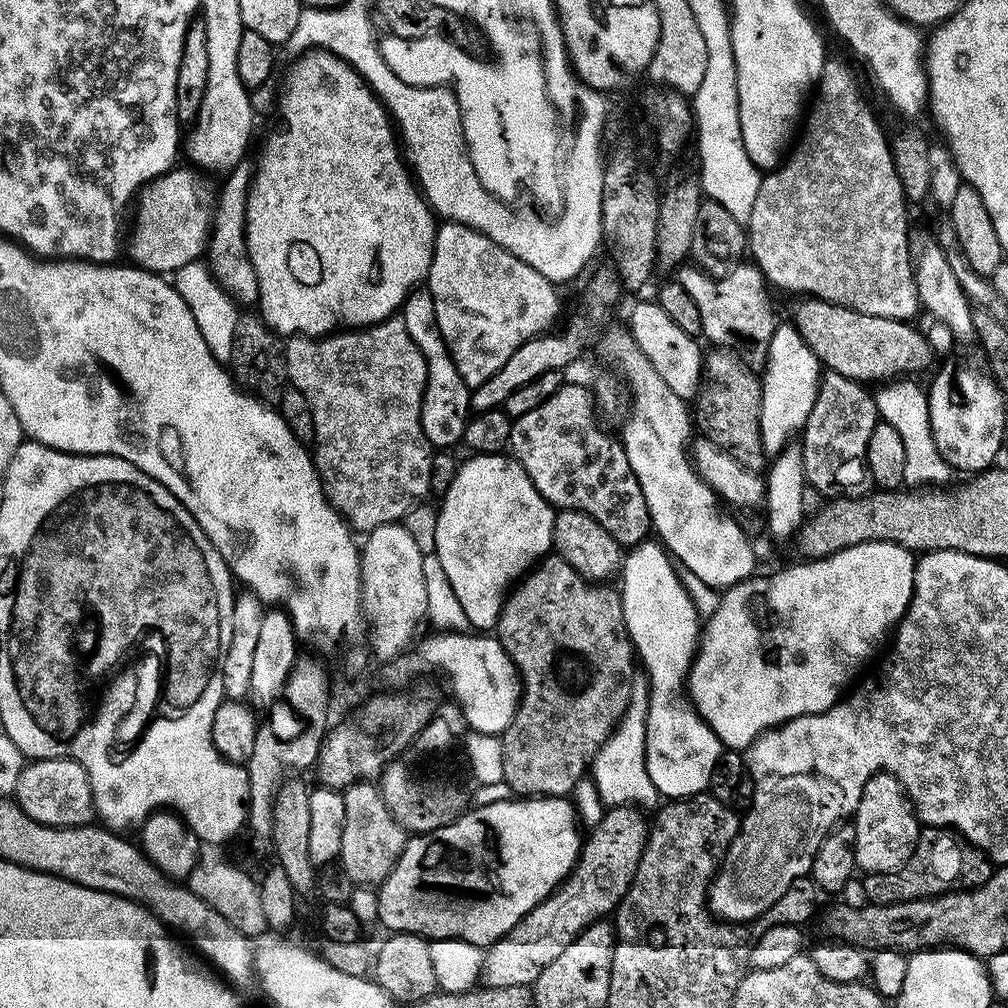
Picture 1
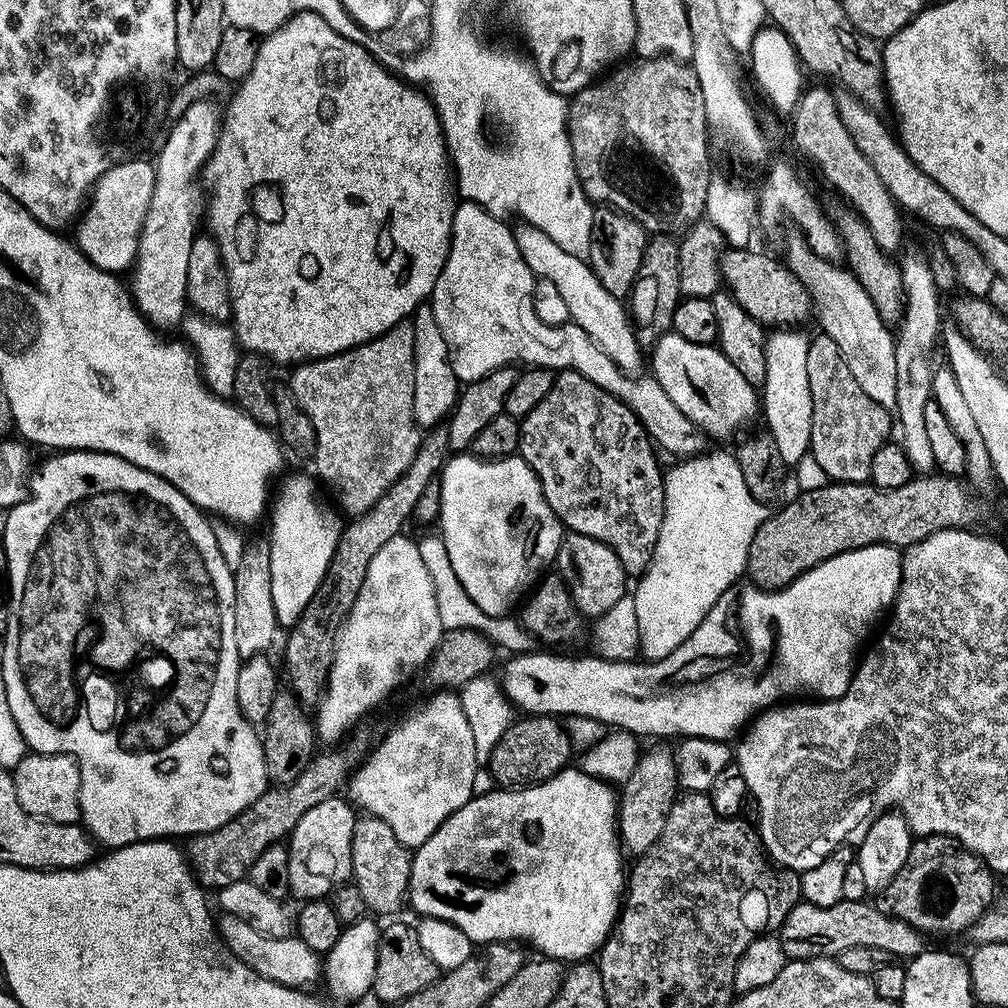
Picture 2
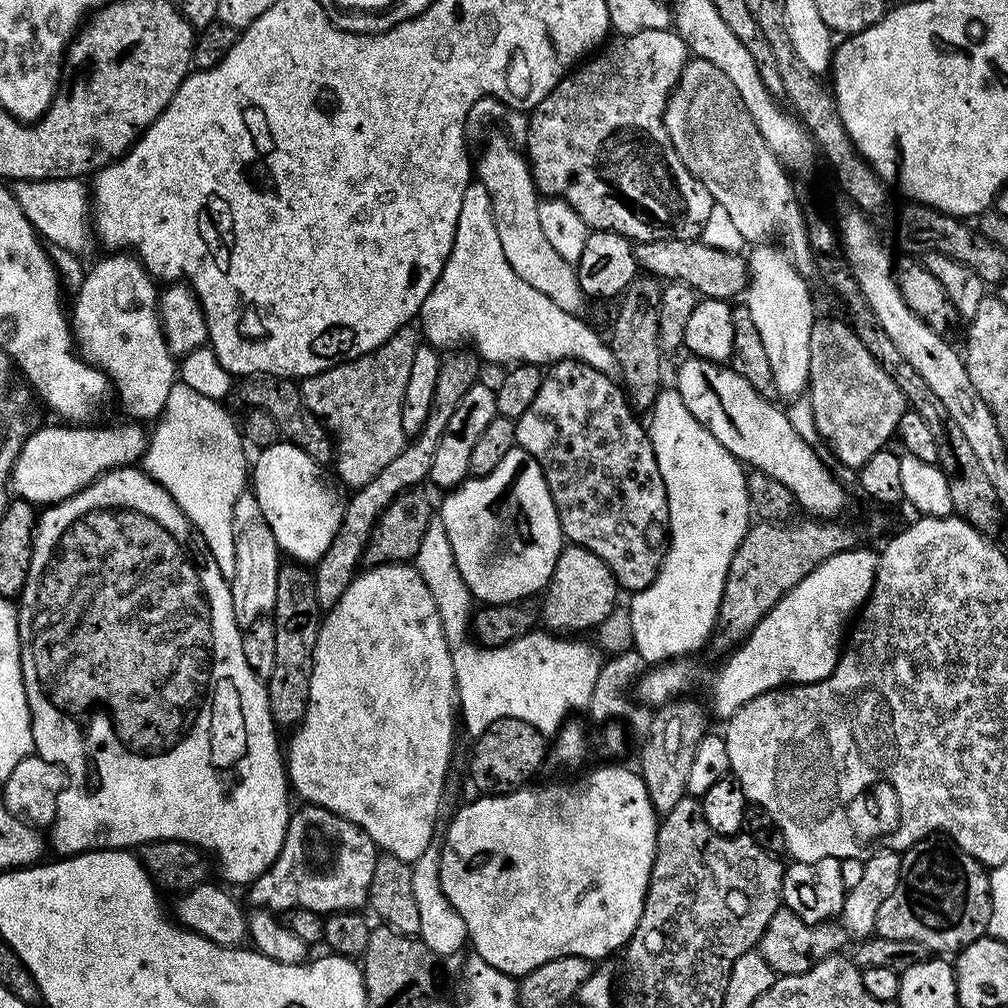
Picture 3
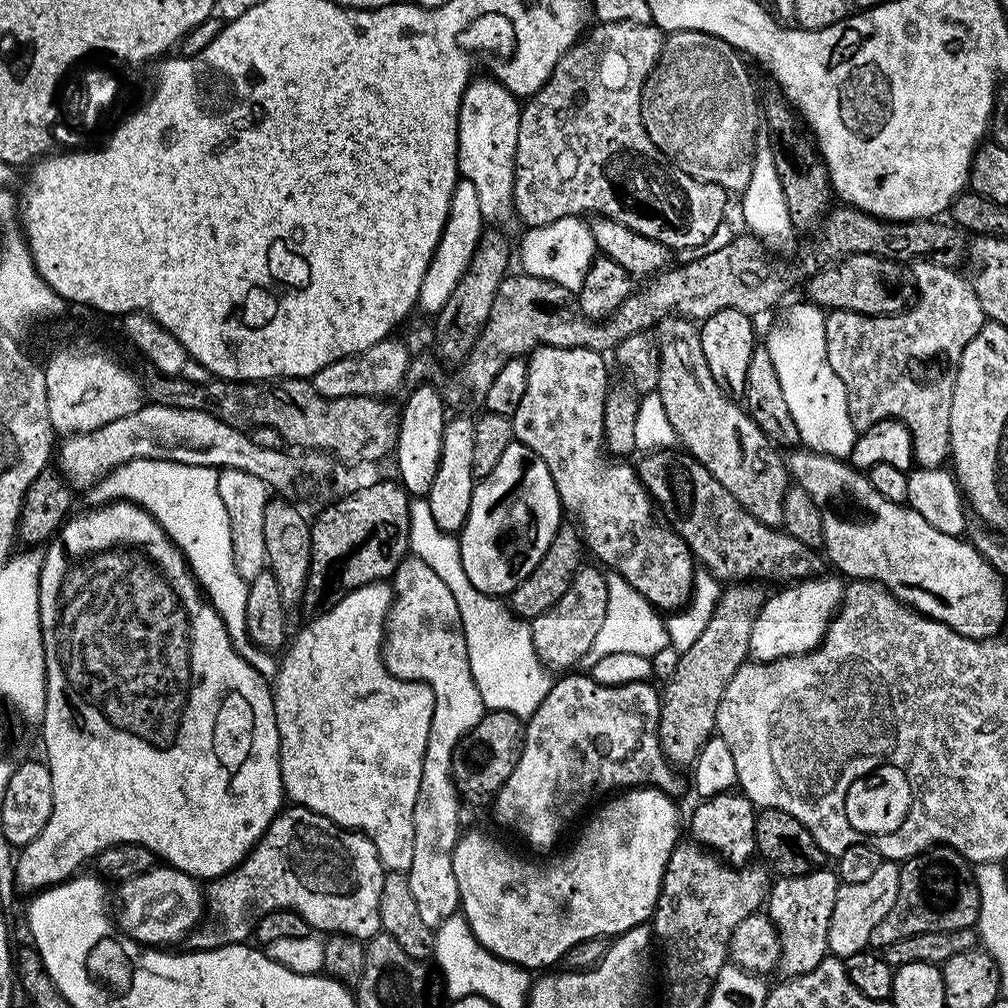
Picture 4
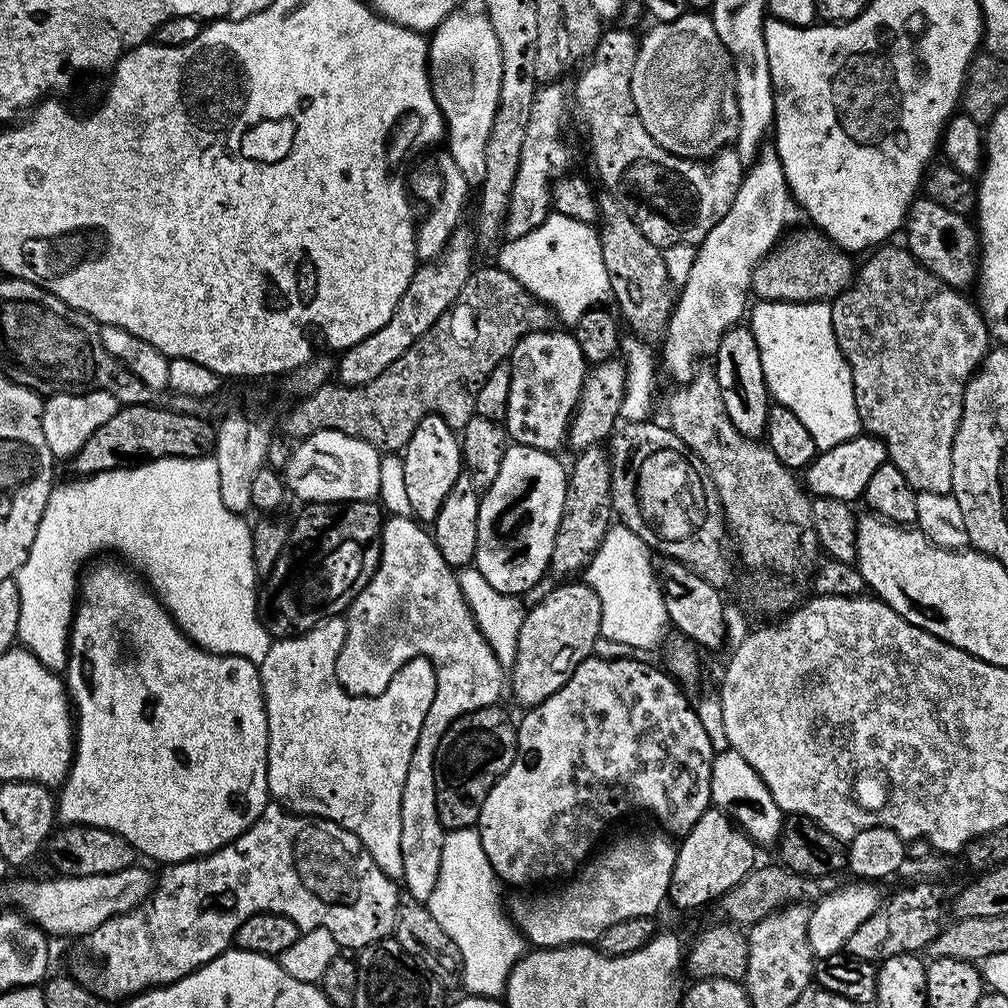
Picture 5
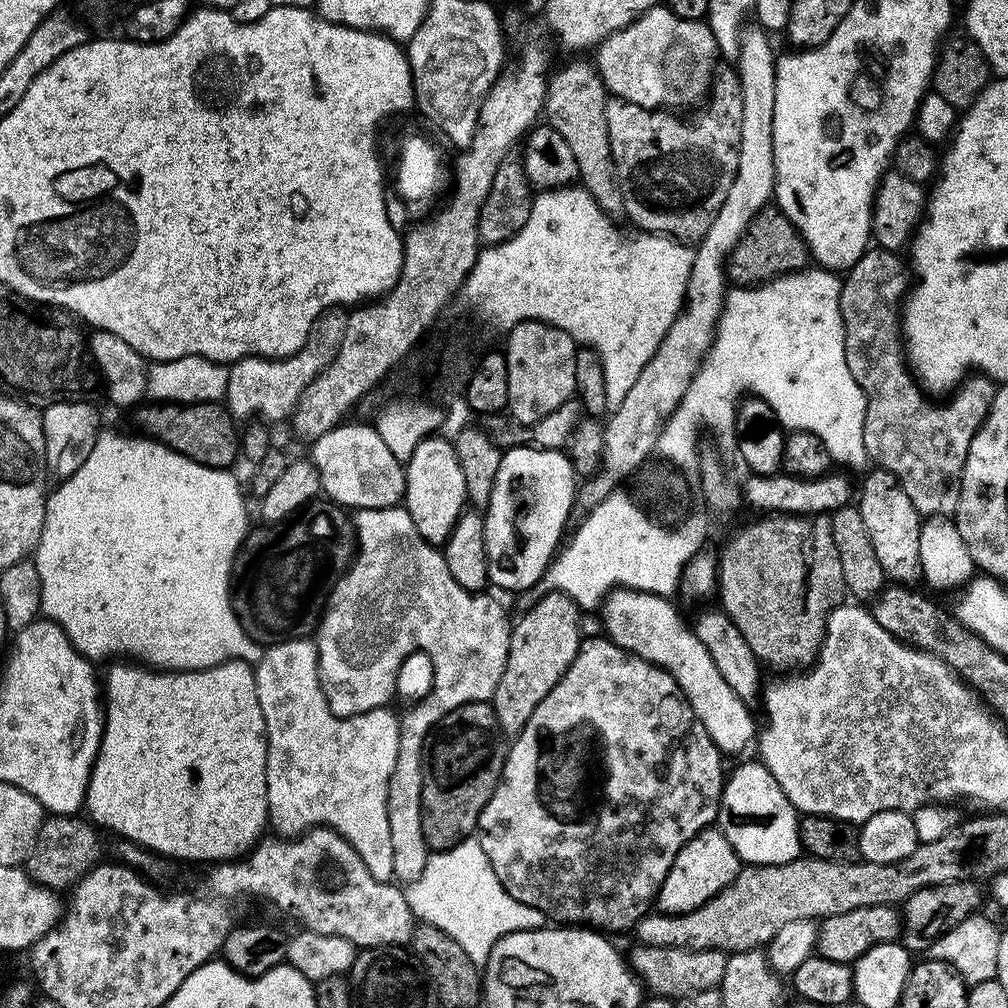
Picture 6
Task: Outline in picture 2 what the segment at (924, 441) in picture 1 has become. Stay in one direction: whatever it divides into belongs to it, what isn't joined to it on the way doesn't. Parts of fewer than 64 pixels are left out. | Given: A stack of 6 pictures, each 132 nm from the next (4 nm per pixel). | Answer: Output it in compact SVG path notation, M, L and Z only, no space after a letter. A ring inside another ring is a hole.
M807 242L799 243L790 245L783 259L810 294L815 323L820 323L819 331L838 346L850 374L854 374L854 382L858 382L858 386L883 408L895 409L898 370L893 329L888 329L891 327L878 314L870 294L866 294L851 271L842 266L839 268L827 256L818 255Z

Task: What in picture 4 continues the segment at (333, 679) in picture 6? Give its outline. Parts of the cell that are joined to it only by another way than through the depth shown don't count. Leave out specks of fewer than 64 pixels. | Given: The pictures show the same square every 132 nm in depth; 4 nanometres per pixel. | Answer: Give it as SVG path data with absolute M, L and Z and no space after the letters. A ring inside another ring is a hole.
M409 554L396 567L396 573L390 577L390 587L392 590L392 605L388 611L388 620L384 624L384 647L382 649L384 665L389 674L397 676L399 680L421 680L423 684L428 684L434 694L434 702L436 703L434 718L430 724L430 738L426 744L426 758L422 762L422 782L418 786L418 802L414 802L414 862L410 862L410 870L408 871L410 890L414 893L414 902L418 905L418 915L422 917L422 922L426 922L426 926L430 926L435 930L446 923L451 915L456 914L460 906L458 878L454 878L454 850L456 849L456 841L462 835L462 827L458 822L458 810L462 805L462 801L454 786L452 759L456 753L456 747L460 745L461 738L470 730L474 730L474 726L478 726L478 722L484 717L486 709L482 702L482 694L478 694L474 674L470 674L470 658L466 654L466 638L462 630L462 618L458 614L458 602L454 602L454 594L450 594L449 588L442 582L442 578L438 578L438 574L434 574L434 570L430 570L430 566L426 566L426 562L422 562L422 558Z

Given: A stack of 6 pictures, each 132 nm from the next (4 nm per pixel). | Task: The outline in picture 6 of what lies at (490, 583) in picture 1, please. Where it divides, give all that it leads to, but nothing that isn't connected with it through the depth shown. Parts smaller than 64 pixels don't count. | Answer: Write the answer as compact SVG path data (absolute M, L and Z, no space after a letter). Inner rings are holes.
M521 446L509 448L501 455L494 494L483 513L488 578L493 585L505 588L510 594L517 594L537 584L561 547L560 535L568 524L568 515L574 512L577 491L578 477L571 459L563 451L551 452L545 448Z

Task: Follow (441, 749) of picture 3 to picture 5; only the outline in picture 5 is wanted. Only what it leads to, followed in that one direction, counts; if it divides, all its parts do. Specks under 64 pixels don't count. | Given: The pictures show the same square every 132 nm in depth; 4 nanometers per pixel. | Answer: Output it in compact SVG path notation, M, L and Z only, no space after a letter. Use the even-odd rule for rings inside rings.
M329 616L318 626L314 626L301 636L286 636L277 639L266 654L266 658L258 666L260 669L260 685L264 695L264 709L268 719L268 794L275 803L301 816L320 816L323 820L333 820L338 826L350 830L366 846L370 858L378 862L378 866L391 880L399 881L402 877L402 786L406 786L406 774L410 770L410 754L414 754L414 746L418 742L418 734L422 734L422 722L426 722L426 714L430 710L430 702L434 702L436 693L436 671L425 656L416 656L382 690L377 696L351 696L338 682L336 663L342 650L342 642L346 638L346 623L340 616Z

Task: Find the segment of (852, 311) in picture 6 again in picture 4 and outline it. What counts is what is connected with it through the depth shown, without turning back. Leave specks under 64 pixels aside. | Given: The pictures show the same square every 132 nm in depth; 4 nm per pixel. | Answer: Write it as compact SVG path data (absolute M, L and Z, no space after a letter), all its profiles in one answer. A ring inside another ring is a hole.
M926 259L915 261L911 268L910 280L914 285L914 299L905 307L903 312L895 312L892 316L867 316L866 314L847 312L838 308L825 315L826 358L830 358L830 366L834 366L834 374L838 374L838 378L842 378L842 386L846 386L846 402L850 412L850 422L856 427L857 433L864 432L870 426L886 419L900 420L910 430L910 438L914 442L913 461L922 468L939 468L950 456L948 450L948 443L950 442L950 402L954 398L954 382L956 381L958 362L962 358L962 350L966 350L966 346L970 346L970 338L974 338L974 334L978 334L978 330L982 330L986 317L982 302L978 302L978 294L974 294L971 280L968 279L967 275L960 273L959 276L955 267L935 264L934 261Z

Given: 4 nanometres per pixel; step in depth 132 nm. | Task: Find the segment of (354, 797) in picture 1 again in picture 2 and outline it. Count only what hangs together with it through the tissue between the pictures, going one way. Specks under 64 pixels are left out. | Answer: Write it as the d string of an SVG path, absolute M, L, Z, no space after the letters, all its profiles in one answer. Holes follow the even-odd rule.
M361 815L354 826L352 880L358 886L362 899L366 901L369 913L392 918L400 907L405 907L411 869L412 852L405 844L398 842L394 830L390 830L390 826L382 822L382 818Z

